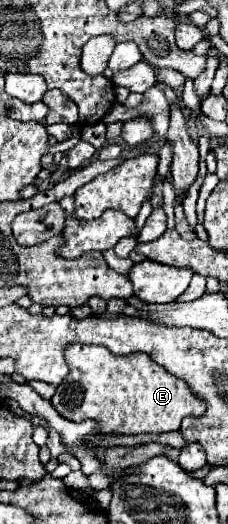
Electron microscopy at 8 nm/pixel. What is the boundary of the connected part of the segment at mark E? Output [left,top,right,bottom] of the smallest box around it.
[52,343,206,435]

